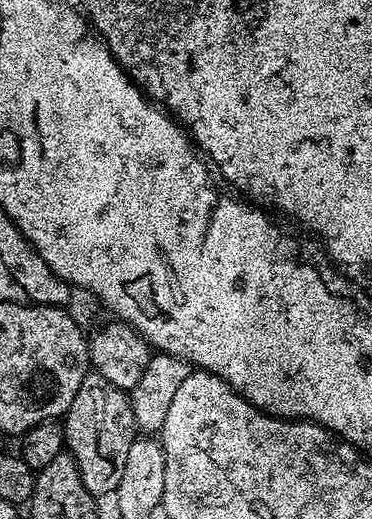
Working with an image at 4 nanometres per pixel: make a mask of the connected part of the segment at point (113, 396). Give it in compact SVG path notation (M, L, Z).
M89 371L82 379L82 387L78 387L78 395L74 395L74 403L70 403L68 412L64 414L62 424L67 452L71 453L78 463L78 471L86 491L90 491L97 499L103 499L107 493L108 496L115 494L122 479L122 470L126 467L130 443L134 443L138 436L131 396L125 390L114 387L114 383L102 379L102 375Z

